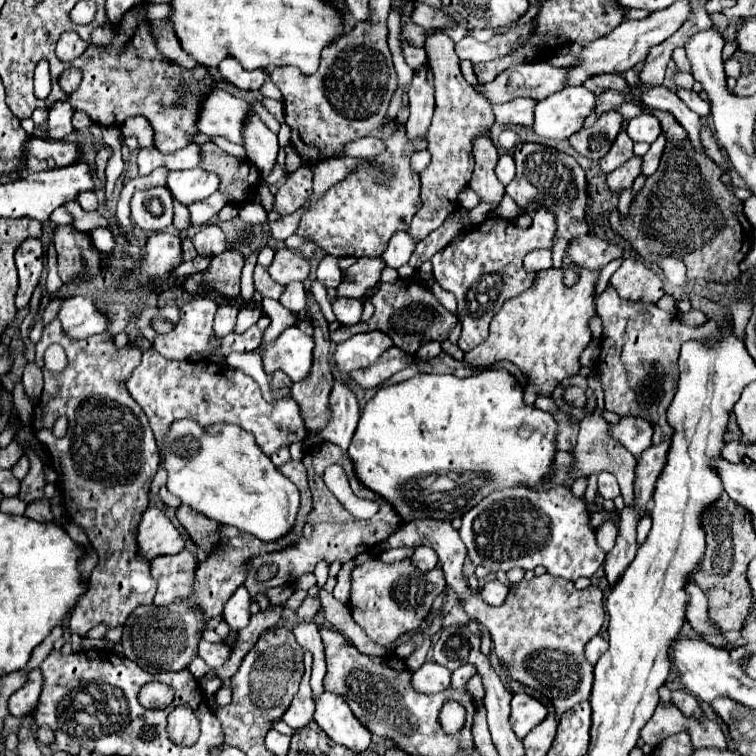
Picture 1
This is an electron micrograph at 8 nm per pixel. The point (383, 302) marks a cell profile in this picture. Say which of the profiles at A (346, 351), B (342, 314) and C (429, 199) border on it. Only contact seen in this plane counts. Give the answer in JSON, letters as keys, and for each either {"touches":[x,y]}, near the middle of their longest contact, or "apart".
{"A":{"touches":[370,330]},"B":{"touches":[350,324]},"C":"apart"}

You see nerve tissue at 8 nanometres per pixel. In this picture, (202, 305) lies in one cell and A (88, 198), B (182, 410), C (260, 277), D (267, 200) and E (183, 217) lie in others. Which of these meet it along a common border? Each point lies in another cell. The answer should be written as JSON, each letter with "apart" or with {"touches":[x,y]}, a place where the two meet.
{"A":"apart","B":{"touches":[168,358]},"C":"apart","D":"apart","E":"apart"}

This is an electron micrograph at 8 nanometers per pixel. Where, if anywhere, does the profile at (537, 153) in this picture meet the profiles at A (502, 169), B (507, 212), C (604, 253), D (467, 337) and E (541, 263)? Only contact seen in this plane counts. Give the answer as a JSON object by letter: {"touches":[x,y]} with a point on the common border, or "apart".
{"A":{"touches":[515,170]},"B":{"touches":[514,200]},"C":{"touches":[573,239]},"D":{"touches":[556,223]},"E":{"touches":[552,259]}}

